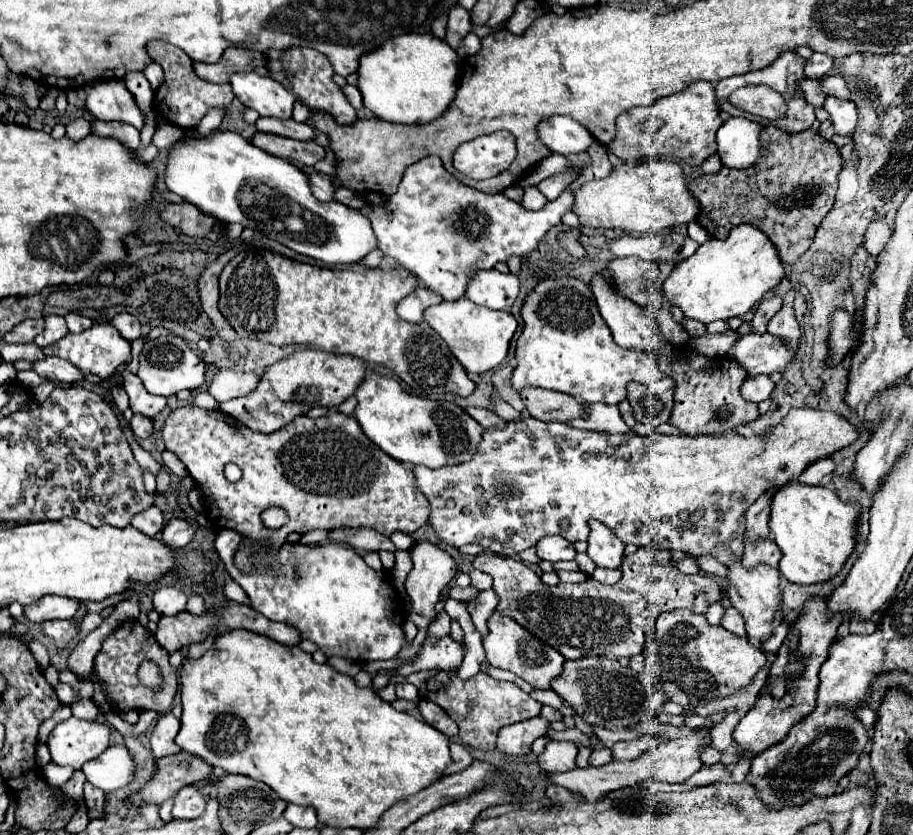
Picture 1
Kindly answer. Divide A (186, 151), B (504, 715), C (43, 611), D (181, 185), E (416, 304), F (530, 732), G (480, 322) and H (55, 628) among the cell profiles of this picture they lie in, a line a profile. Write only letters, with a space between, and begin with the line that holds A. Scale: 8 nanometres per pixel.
A D
B
C
E
F
G
H

